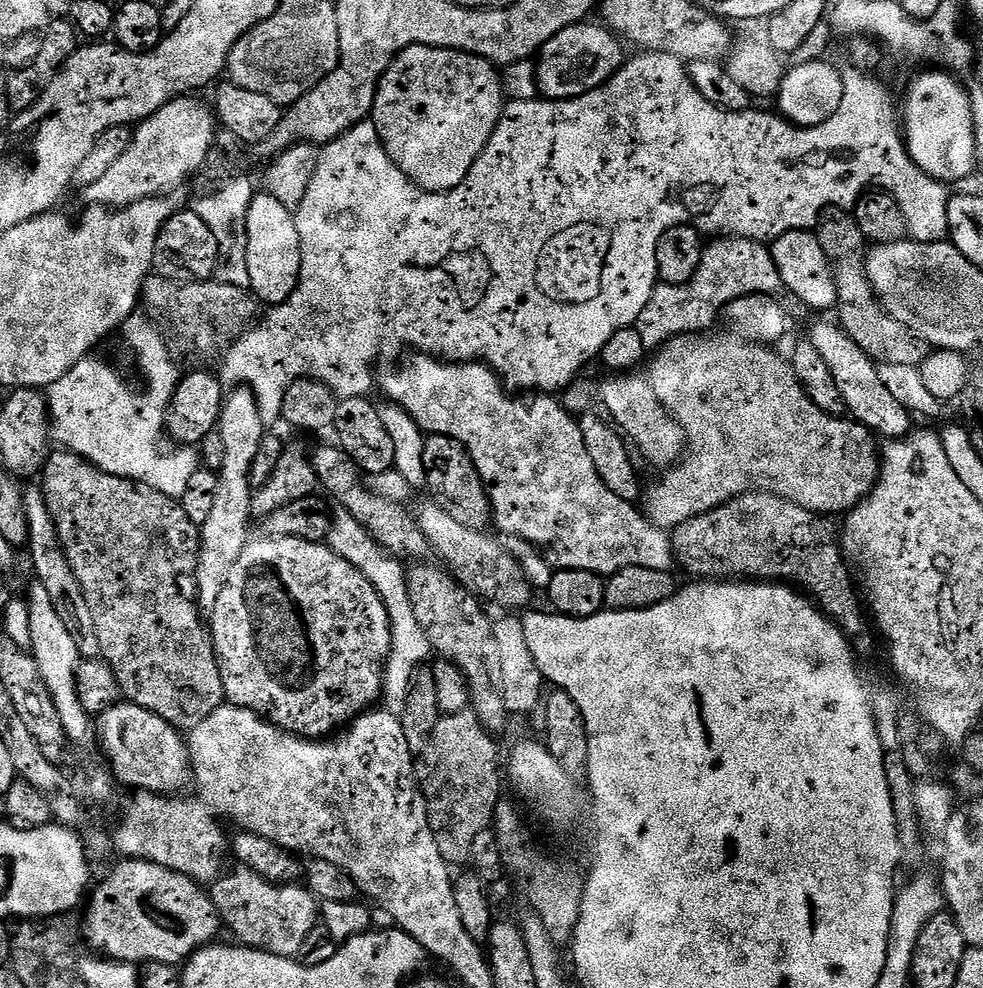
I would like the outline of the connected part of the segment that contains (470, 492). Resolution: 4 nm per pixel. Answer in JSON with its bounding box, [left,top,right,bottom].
[422,435,493,529]

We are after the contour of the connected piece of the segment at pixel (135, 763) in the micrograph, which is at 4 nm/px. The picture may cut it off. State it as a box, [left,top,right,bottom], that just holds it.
[98,702,193,794]

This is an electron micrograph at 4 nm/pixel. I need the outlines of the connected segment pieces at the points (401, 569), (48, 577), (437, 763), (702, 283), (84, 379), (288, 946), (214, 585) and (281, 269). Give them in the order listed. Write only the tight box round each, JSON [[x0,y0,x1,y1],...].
[[326,507,430,717],[24,487,100,657],[416,707,502,866],[636,239,780,350],[46,312,178,497],[210,866,318,957],[194,386,266,610],[246,194,302,305]]

